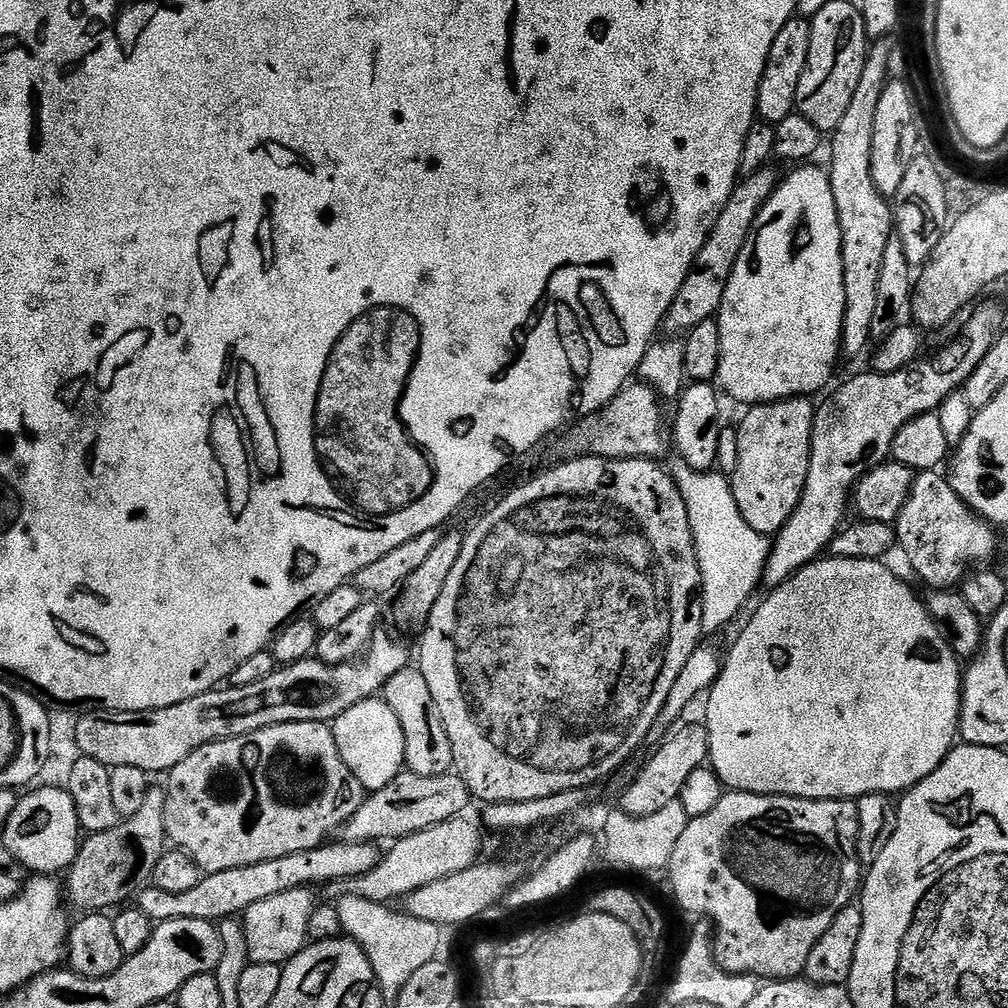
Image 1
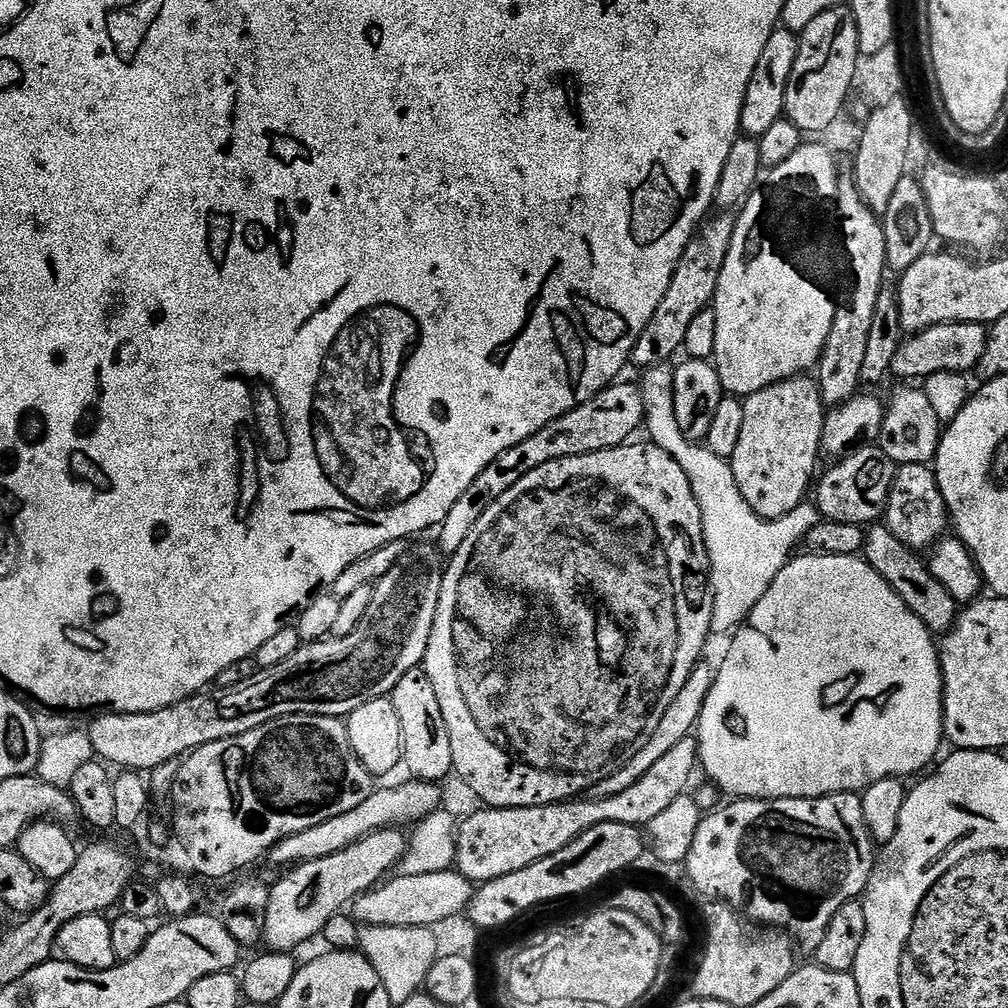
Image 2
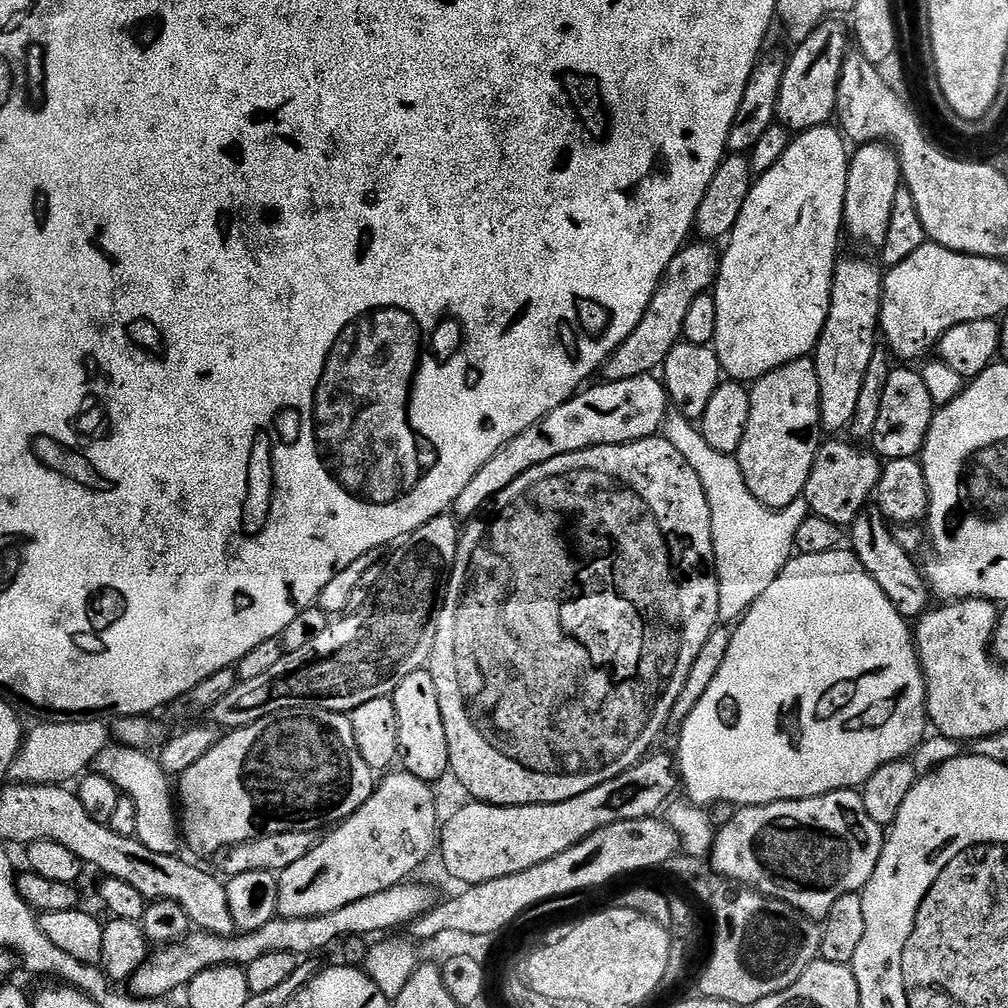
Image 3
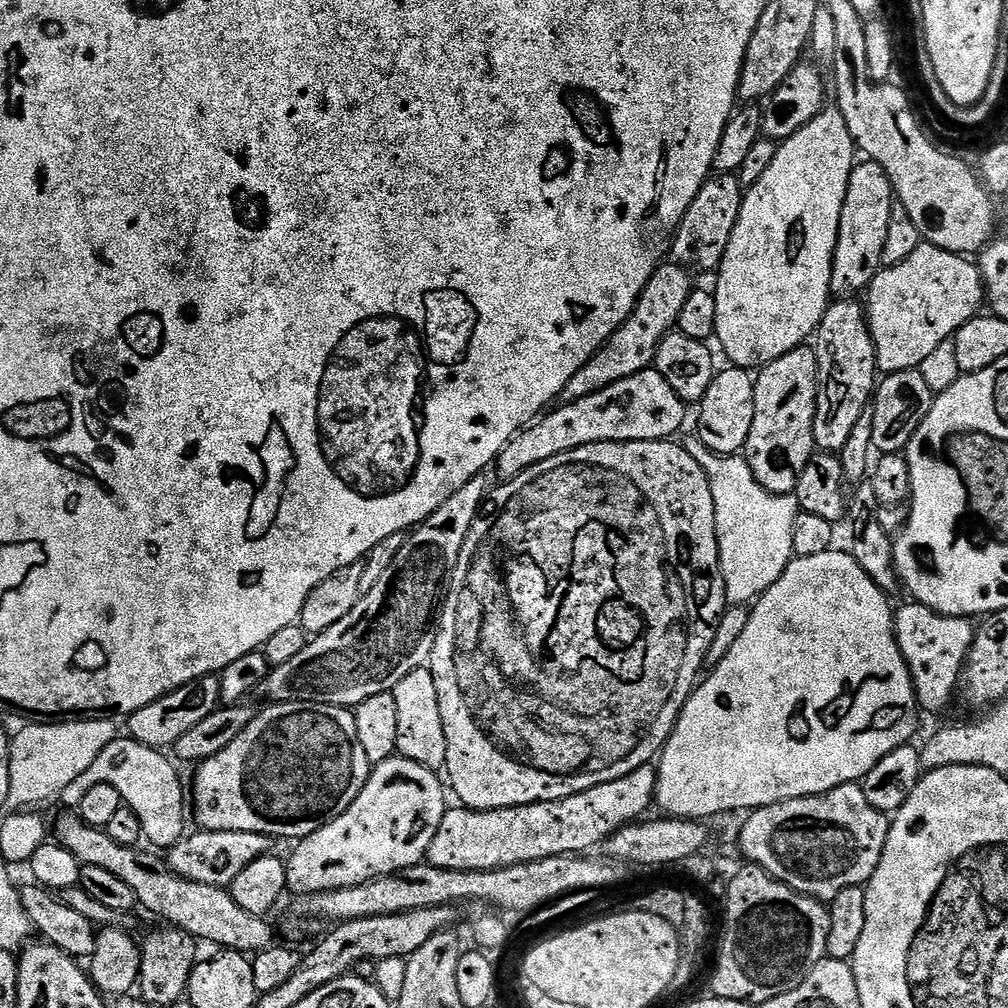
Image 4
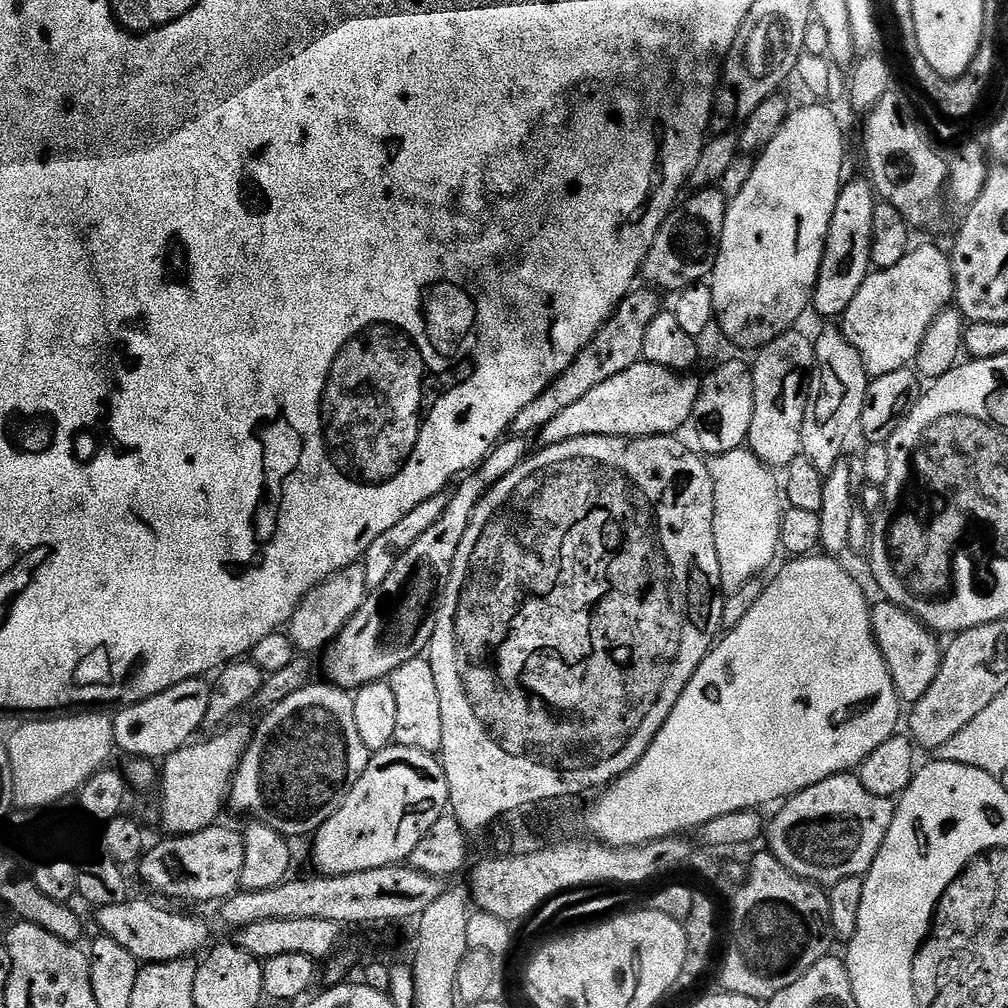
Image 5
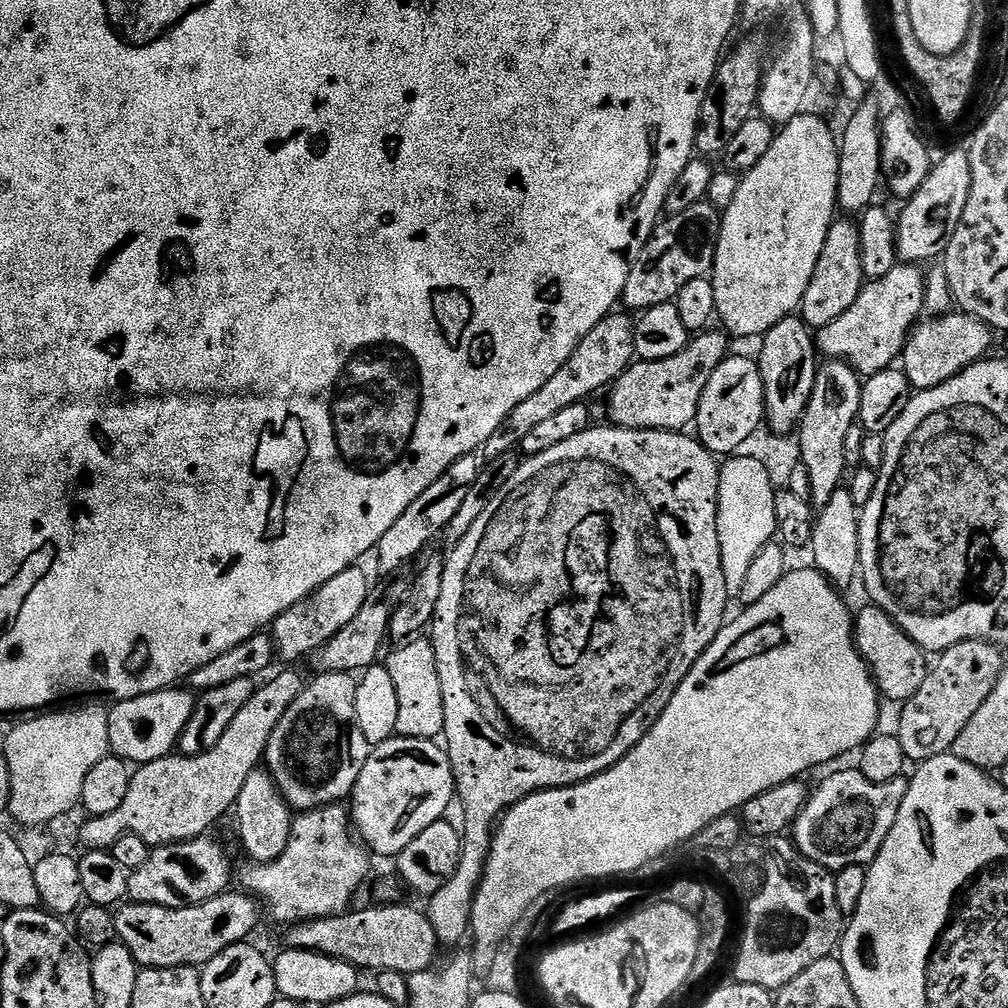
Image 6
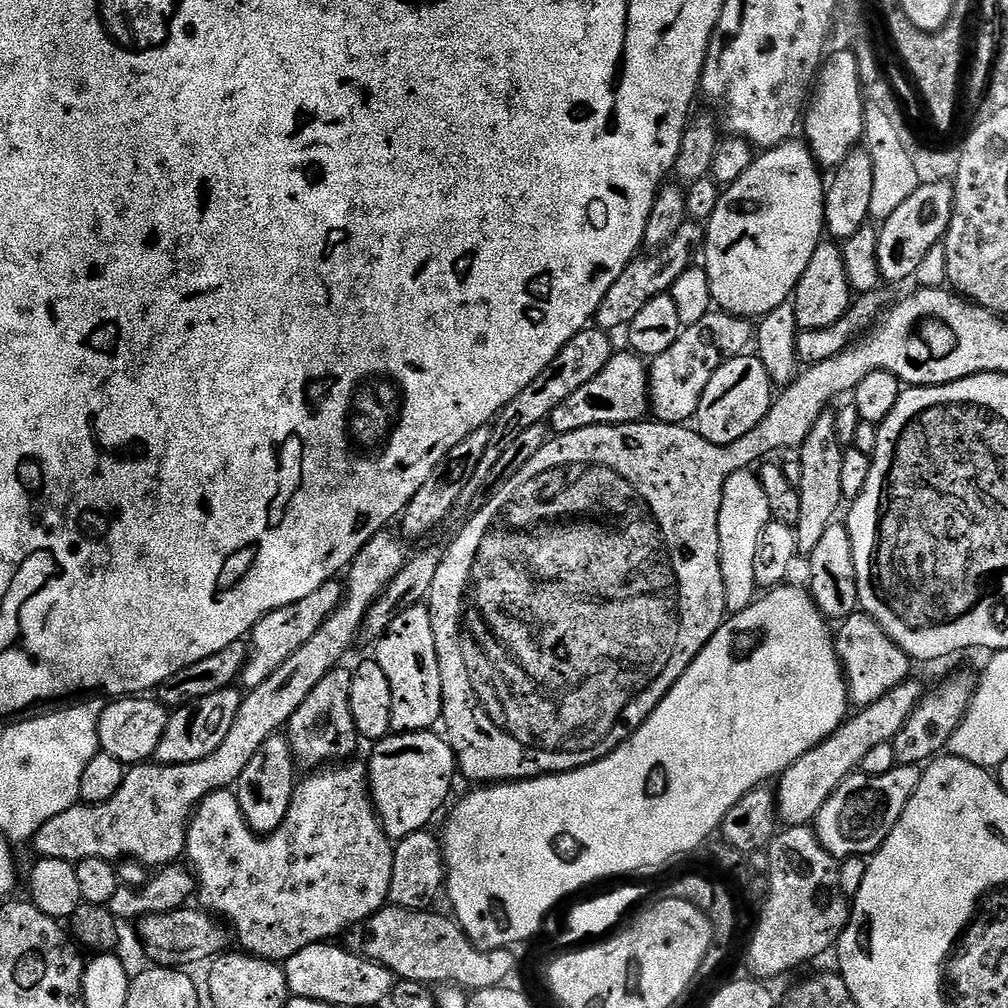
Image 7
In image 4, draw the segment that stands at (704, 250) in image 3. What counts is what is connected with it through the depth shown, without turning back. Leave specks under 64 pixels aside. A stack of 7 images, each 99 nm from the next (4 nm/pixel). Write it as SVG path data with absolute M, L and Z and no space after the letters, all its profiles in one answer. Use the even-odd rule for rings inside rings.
M661 263L654 270L650 282L646 282L626 322L622 322L620 329L596 351L594 358L590 358L590 362L586 362L586 366L582 366L582 370L578 370L578 374L566 382L562 393L563 403L572 404L590 394L606 390L606 386L614 382L622 382L622 378L630 378L653 367L658 346L679 325L682 306L686 306L686 298L690 298L694 291L692 276L693 273L682 264Z

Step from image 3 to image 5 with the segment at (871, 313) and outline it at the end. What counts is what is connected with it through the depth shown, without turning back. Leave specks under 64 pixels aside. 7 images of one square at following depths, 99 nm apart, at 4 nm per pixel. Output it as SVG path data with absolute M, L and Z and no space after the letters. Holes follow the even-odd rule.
M839 327L828 328L820 337L815 337L816 372L820 376L821 396L814 400L810 418L805 419L800 437L802 455L821 474L832 472L845 455L844 443L860 427L862 406L866 402L866 390L870 377L864 368L858 350L844 337Z

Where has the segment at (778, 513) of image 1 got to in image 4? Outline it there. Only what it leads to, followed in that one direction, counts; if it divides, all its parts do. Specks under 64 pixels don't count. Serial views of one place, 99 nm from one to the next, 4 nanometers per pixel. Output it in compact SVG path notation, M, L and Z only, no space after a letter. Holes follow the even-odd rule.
M808 346L790 350L790 354L782 354L782 358L759 369L755 373L754 379L753 425L750 426L749 438L744 444L742 452L761 484L775 492L777 496L786 496L795 493L799 476L814 459L814 449L816 448L814 414L816 413L816 389L818 387L815 351Z

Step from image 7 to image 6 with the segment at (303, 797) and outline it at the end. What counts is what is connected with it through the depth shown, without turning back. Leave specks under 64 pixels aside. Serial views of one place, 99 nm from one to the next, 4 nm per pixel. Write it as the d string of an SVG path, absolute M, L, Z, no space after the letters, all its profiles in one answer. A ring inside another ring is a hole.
M343 803L328 804L324 808L316 808L312 812L299 813L292 821L290 842L286 842L286 850L274 862L269 864L247 865L244 873L239 873L243 891L255 896L262 905L263 911L276 924L291 926L301 924L304 920L317 920L327 916L338 916L353 907L352 899L356 891L368 880L369 853L362 847L361 841L354 835L350 823L350 812Z

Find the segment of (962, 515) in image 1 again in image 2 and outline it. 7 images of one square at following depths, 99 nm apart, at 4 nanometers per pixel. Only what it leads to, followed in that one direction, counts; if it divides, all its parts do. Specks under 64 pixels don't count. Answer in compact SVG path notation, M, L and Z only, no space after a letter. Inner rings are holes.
M924 464L899 465L887 502L884 526L900 542L920 552L922 548L929 549L936 540L941 539L949 524L948 508L945 505L945 499L942 498L941 490L937 486L935 471L929 465Z

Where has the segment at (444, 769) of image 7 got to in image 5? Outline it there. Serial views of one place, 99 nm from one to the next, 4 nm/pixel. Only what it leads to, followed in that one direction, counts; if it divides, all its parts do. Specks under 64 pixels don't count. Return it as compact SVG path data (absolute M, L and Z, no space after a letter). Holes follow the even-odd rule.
M393 743L380 752L369 755L368 765L358 778L354 790L342 802L342 806L314 834L316 845L312 848L312 860L325 876L346 876L364 870L378 870L382 866L403 864L408 856L426 838L430 826L441 820L449 811L448 783L444 765L433 753L422 752Z

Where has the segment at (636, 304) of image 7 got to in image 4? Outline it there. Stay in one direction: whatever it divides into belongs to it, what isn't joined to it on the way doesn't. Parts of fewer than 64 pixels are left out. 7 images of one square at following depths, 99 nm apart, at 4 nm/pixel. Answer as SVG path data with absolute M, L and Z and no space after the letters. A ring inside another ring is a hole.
M716 174L709 178L702 186L698 198L694 198L690 210L686 210L682 222L676 227L676 234L670 245L671 259L689 270L701 268L708 272L711 268L712 271L719 269L726 254L726 246L730 246L730 234L734 234L744 194L745 189L739 175Z

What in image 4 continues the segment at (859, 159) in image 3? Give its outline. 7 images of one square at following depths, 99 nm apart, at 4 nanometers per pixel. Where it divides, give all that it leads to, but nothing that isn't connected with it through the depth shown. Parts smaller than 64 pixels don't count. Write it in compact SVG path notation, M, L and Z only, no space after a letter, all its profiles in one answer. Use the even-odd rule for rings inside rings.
M871 162L857 163L850 174L832 259L831 291L837 297L848 298L863 293L880 272L882 250L886 246L893 207L894 189L882 166Z

